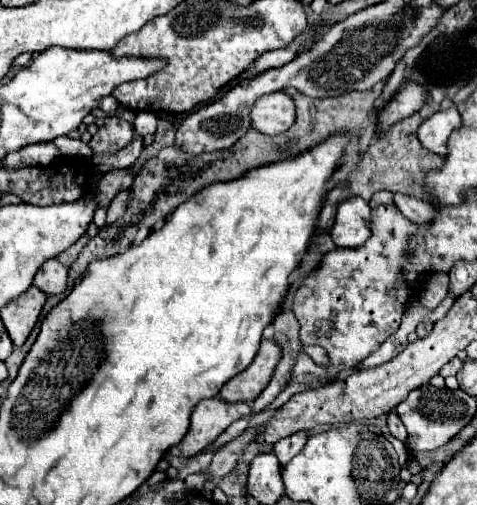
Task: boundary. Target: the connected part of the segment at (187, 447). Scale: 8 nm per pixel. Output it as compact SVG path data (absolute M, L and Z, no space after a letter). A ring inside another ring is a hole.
M219 396L201 400L191 412L187 436L181 440L181 444L177 444L177 456L195 456L203 452L229 424L249 414L251 406L247 402L229 404Z

